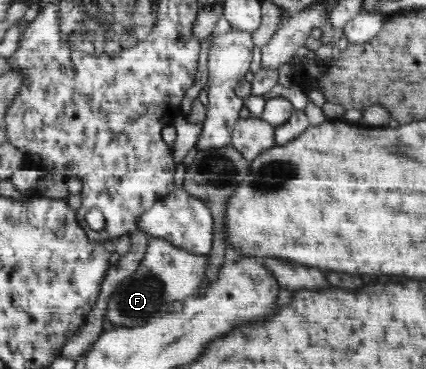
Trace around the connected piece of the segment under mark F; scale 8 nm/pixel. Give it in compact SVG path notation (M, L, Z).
M156 238L149 240L136 274L118 284L118 291L107 303L106 320L116 327L136 327L162 317L170 302L184 302L184 298L194 296L194 286L204 280L204 266L209 259L209 253L194 253Z

